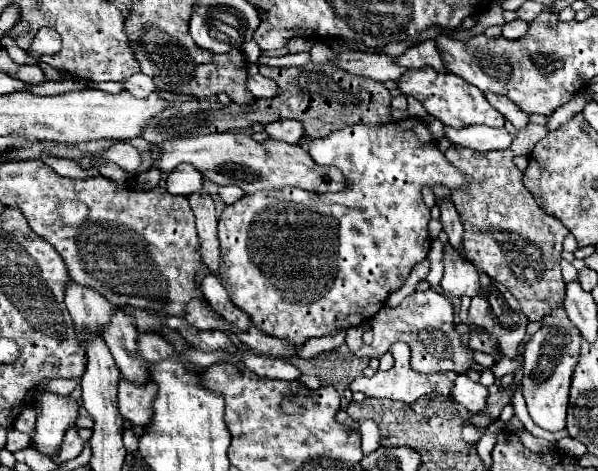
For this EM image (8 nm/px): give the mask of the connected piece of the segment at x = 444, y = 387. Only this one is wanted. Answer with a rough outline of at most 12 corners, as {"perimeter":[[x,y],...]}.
{"perimeter":[[395,343],[395,365],[357,377],[351,391],[413,403],[427,393],[449,395],[457,373],[419,373],[409,347]]}

